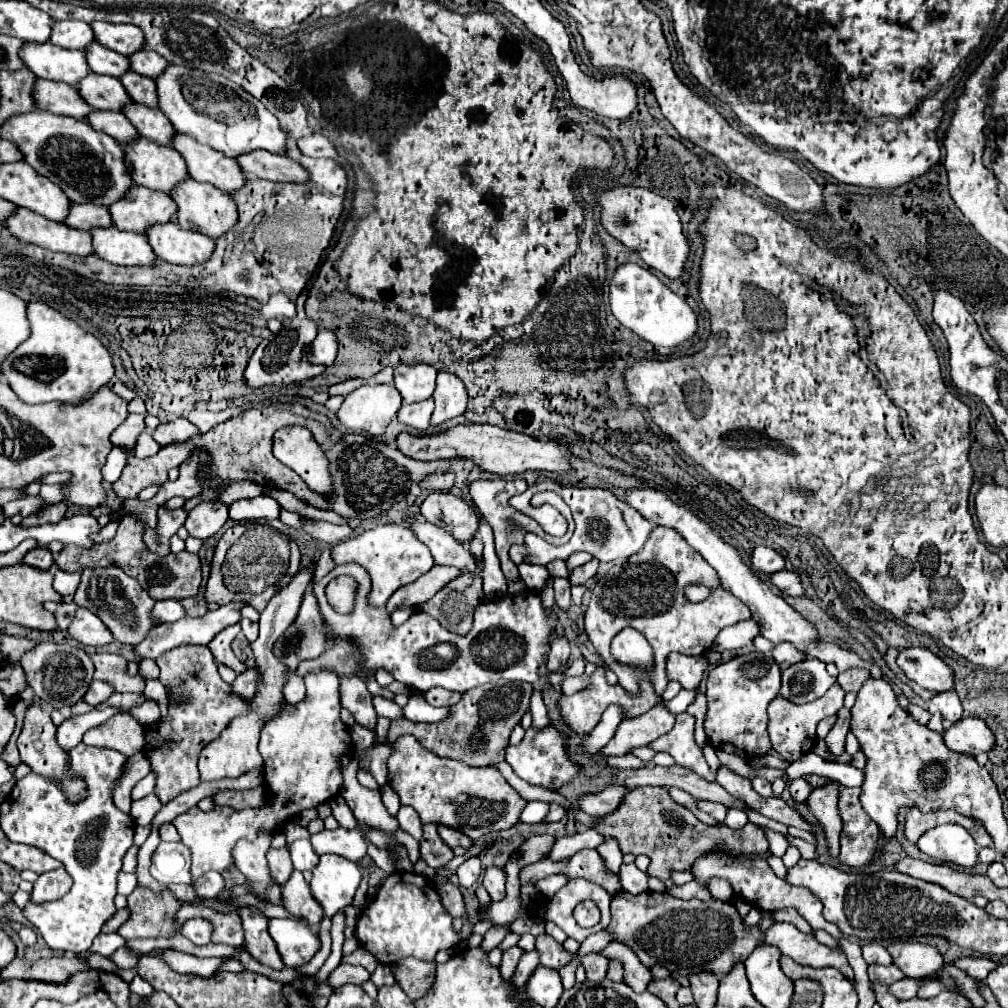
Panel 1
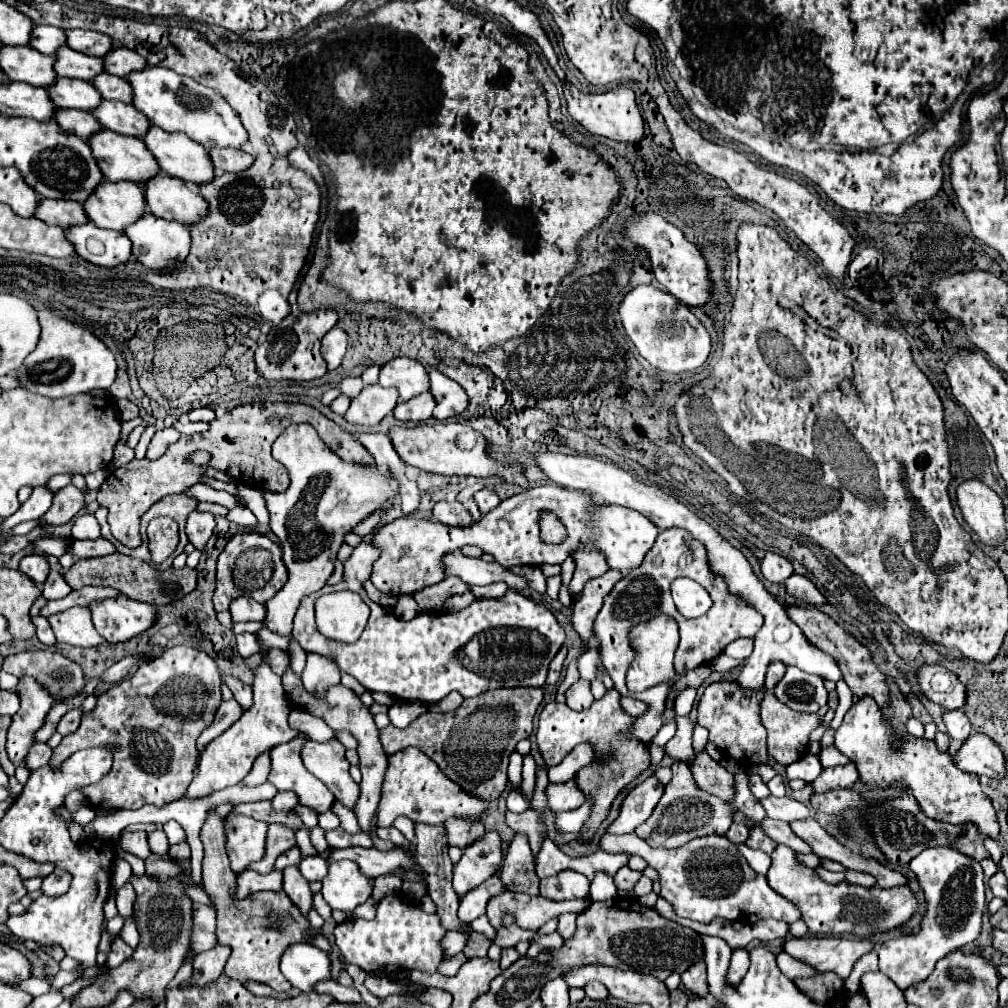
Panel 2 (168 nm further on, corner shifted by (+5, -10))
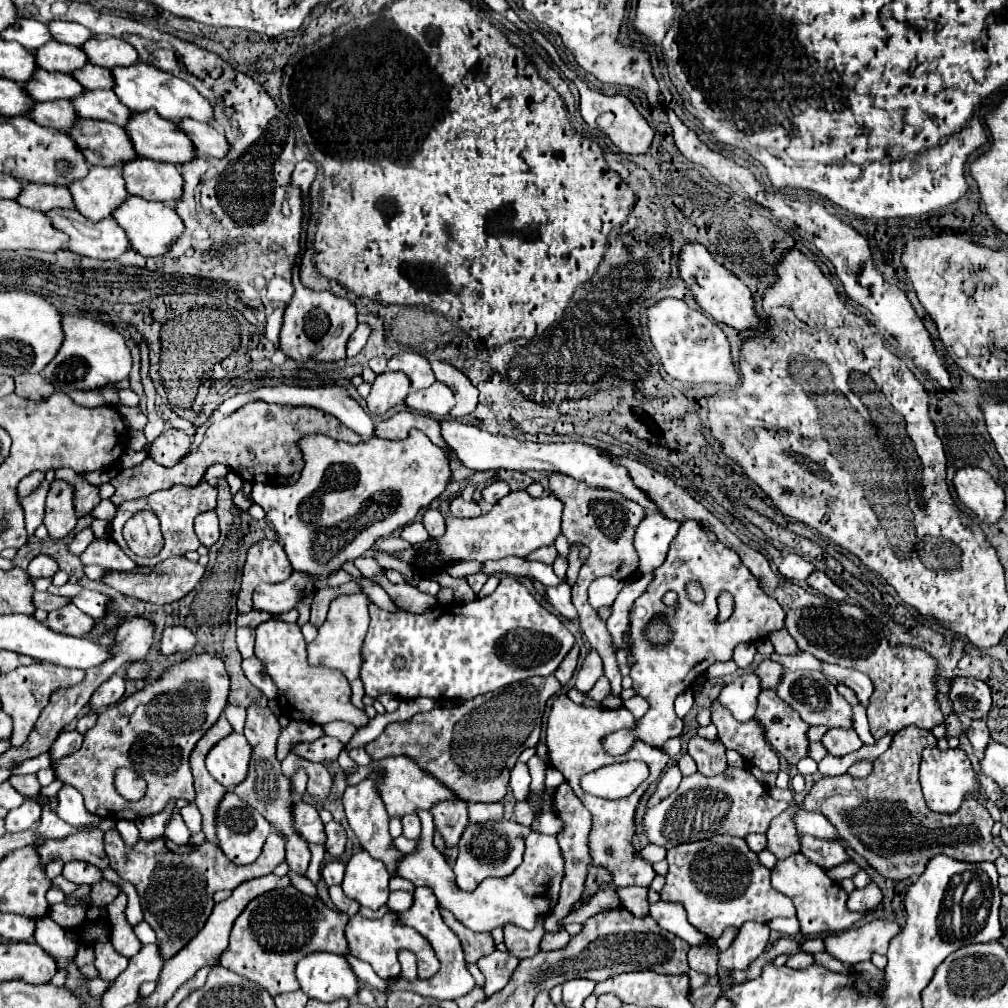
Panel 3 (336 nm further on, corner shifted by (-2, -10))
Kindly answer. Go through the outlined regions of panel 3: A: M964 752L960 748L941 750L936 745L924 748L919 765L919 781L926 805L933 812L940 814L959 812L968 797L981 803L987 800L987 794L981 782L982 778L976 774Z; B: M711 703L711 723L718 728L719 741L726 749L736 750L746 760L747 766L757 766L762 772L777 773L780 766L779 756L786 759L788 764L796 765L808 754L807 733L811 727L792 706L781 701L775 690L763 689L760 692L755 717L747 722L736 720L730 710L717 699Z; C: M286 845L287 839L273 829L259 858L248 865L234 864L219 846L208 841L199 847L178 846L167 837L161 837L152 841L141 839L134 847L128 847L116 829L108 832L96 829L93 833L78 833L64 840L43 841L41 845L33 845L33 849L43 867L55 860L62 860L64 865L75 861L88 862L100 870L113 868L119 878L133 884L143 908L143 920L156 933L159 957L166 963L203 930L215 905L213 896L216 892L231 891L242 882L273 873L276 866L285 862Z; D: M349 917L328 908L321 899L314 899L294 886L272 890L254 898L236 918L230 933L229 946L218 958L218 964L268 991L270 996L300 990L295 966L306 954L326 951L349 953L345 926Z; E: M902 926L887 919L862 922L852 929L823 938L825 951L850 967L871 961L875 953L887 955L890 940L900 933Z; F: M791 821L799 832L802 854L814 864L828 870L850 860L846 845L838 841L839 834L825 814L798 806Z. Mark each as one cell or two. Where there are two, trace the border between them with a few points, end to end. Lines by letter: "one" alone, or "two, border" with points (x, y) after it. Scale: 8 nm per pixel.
A: one
B: two, border (755, 716), (765, 732), (765, 739), (768, 744), (779, 755)
C: two, border (105, 832), (103, 835), (104, 851), (109, 866)
D: one
E: one
F: two, border (799, 834), (809, 833), (817, 837), (837, 839)

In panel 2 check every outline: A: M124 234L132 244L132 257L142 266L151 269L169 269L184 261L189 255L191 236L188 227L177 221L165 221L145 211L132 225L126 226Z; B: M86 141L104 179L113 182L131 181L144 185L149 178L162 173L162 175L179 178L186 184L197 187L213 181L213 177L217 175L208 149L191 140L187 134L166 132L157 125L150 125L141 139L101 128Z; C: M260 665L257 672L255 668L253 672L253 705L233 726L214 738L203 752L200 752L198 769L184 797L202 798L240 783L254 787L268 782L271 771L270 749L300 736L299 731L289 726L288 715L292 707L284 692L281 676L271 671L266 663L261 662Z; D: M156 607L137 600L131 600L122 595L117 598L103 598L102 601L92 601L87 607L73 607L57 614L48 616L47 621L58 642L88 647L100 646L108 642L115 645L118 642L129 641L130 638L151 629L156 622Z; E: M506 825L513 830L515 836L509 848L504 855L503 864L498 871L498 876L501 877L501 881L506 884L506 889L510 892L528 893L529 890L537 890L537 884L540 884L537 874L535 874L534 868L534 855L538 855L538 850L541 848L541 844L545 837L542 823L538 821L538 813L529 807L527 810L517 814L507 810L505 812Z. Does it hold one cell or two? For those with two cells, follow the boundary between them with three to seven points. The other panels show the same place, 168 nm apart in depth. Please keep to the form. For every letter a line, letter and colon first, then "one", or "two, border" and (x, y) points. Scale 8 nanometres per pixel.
A: one
B: two, border (139, 139), (155, 159), (160, 172)
C: two, border (269, 750), (266, 749), (255, 759), (251, 769), (241, 780), (242, 782)
D: two, border (86, 607), (90, 612), (94, 629), (106, 641)
E: two, border (516, 833), (523, 832), (525, 834), (530, 849), (534, 854)

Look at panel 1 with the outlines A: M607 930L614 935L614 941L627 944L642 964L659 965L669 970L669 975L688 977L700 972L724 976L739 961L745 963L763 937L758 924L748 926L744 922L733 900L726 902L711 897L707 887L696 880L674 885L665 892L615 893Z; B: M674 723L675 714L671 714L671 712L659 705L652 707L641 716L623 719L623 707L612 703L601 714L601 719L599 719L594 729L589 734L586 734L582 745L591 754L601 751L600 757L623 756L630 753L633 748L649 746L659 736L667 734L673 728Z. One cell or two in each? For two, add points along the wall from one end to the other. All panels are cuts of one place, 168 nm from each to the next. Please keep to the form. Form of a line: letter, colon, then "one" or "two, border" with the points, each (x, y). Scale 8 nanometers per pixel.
A: two, border (665, 891), (683, 899), (697, 898), (703, 901), (709, 898), (714, 899)
B: two, border (622, 718), (613, 736), (601, 748), (601, 751)

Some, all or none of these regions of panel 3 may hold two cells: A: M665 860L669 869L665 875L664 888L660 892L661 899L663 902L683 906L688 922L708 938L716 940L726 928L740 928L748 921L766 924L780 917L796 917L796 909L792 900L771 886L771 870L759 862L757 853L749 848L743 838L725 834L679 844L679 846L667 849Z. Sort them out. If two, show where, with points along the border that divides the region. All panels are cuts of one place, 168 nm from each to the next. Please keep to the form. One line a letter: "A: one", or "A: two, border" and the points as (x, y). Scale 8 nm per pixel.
A: one

